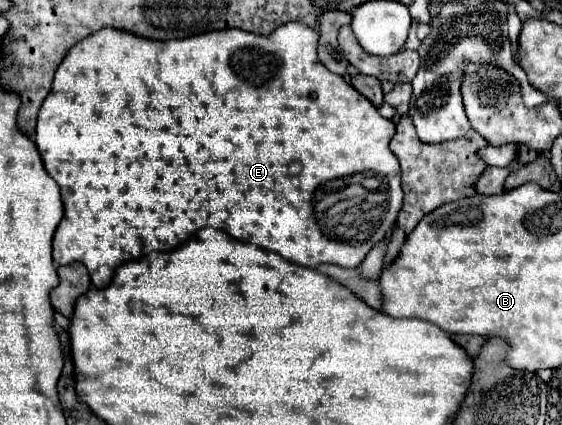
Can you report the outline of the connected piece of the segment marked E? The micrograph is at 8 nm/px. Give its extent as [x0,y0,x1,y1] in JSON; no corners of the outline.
[35,22,403,288]

